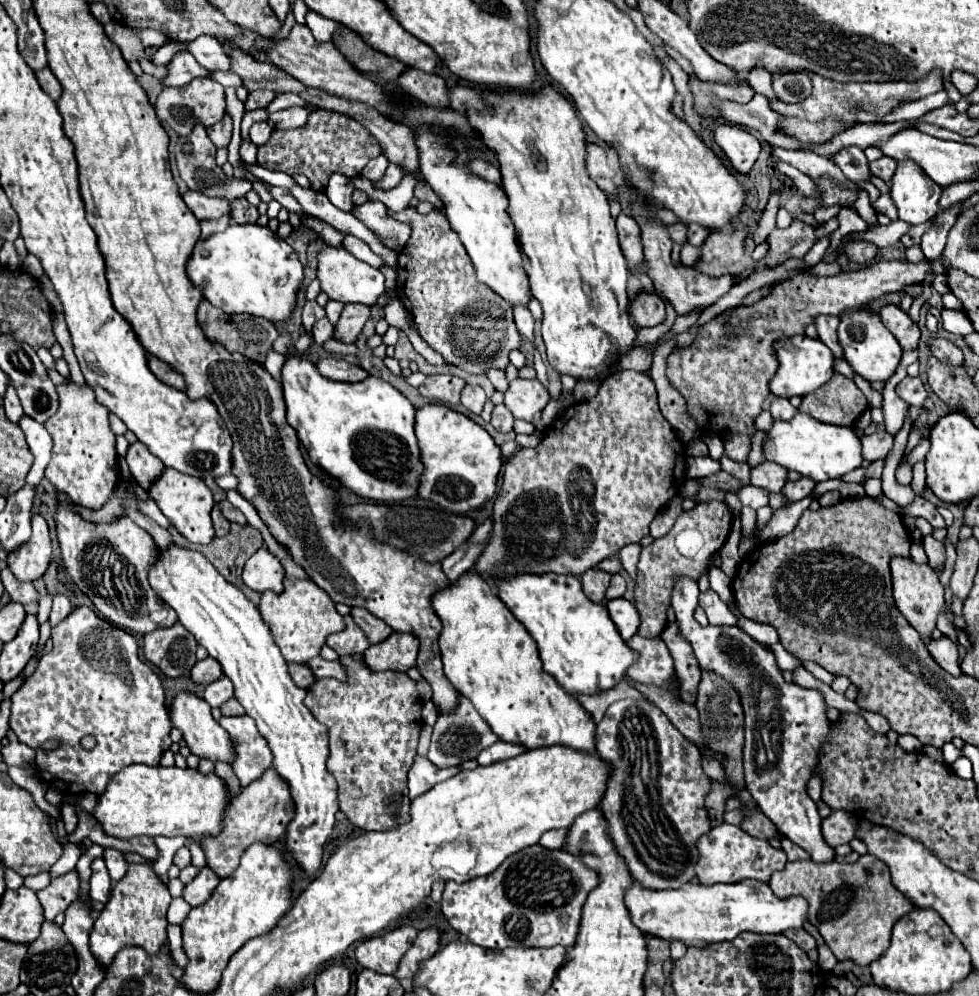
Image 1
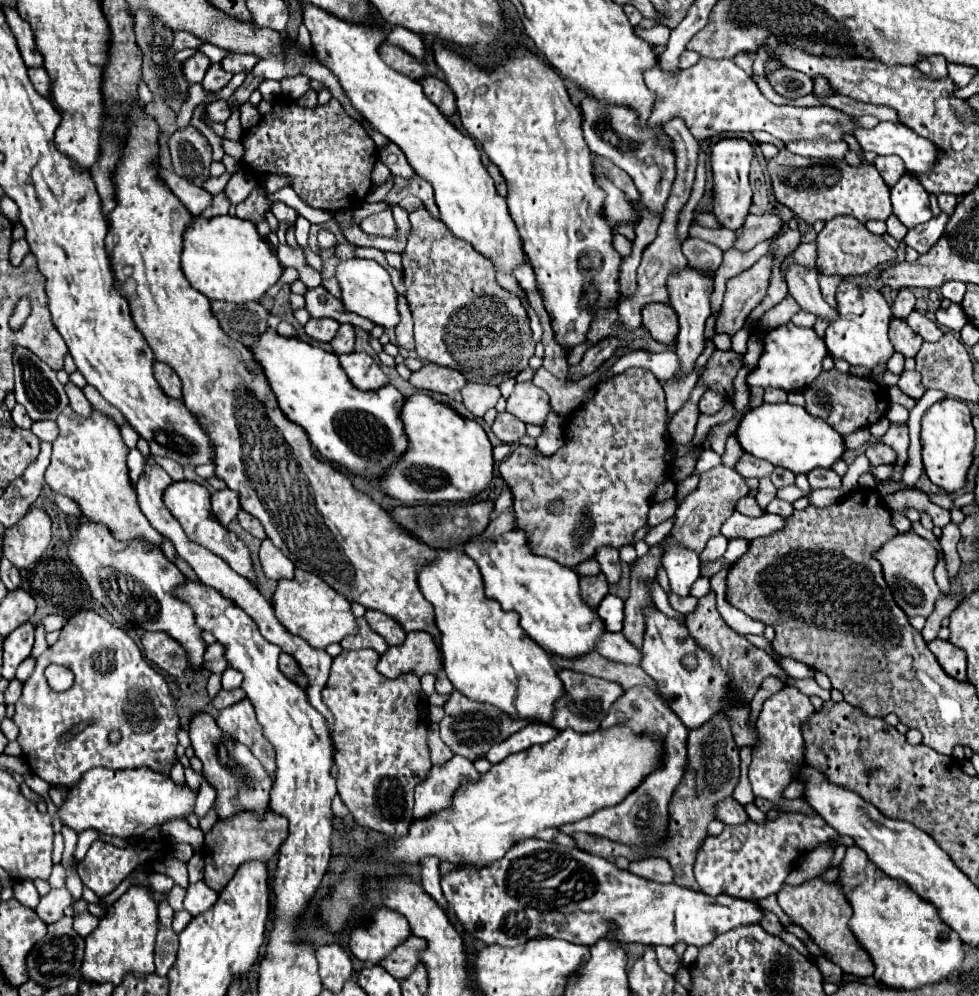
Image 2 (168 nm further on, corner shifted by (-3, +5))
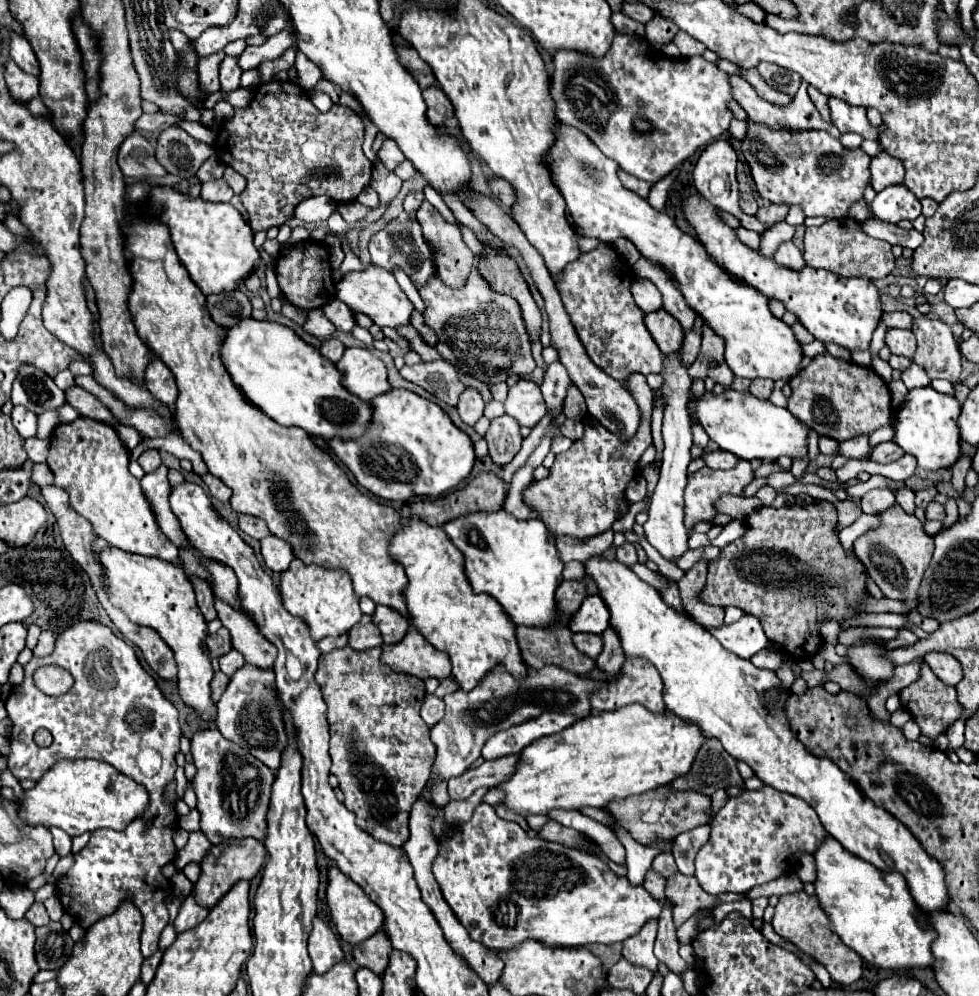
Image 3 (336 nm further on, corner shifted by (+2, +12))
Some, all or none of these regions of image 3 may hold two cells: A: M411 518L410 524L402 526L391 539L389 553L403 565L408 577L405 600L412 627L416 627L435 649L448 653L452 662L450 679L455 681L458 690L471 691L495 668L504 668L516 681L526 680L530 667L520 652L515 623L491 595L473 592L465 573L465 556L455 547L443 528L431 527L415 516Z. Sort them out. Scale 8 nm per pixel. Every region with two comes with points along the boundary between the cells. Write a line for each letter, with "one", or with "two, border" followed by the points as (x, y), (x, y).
A: one

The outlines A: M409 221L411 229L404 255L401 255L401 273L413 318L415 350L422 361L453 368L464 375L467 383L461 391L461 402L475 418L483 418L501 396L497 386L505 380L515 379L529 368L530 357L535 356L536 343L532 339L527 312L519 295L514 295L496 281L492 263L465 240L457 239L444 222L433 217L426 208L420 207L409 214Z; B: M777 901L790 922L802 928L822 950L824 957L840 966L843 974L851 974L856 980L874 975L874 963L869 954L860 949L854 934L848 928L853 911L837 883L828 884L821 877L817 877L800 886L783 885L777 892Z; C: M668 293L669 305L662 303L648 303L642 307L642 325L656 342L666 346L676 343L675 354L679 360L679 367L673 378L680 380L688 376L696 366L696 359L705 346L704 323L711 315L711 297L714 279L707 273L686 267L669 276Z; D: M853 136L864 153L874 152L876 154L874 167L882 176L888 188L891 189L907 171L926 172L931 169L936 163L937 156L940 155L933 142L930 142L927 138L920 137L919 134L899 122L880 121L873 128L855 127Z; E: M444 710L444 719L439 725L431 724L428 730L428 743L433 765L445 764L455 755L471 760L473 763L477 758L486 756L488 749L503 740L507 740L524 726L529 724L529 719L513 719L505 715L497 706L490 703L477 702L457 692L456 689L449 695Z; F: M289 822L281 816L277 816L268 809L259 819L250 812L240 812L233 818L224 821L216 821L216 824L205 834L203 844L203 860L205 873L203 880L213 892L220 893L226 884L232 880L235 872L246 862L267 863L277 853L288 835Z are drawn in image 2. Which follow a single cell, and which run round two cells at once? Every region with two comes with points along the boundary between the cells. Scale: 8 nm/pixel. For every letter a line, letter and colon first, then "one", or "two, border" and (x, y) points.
A: two, border (467, 383), (490, 383), (496, 386)
B: one
C: two, border (670, 304), (678, 320), (678, 331), (675, 341)
D: two, border (876, 155), (897, 155), (907, 170)
E: two, border (439, 725), (439, 737), (455, 754)
F: one

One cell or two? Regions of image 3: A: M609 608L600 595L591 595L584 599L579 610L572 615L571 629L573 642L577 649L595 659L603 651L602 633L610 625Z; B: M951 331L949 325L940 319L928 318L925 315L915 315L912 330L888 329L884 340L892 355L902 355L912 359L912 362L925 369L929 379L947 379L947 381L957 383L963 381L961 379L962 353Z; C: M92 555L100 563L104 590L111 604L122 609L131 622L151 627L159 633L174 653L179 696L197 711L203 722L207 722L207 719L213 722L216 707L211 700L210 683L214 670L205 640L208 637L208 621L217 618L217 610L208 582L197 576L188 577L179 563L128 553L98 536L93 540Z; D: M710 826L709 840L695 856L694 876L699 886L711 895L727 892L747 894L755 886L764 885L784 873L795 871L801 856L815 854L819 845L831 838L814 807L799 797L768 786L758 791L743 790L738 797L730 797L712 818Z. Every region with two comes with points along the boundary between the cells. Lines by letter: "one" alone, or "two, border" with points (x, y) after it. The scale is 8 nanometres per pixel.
A: two, border (574, 633), (584, 631), (601, 634)
B: two, border (912, 329), (915, 337), (915, 349), (912, 358)
C: two, border (191, 577), (190, 582), (196, 605), (207, 622)
D: one

